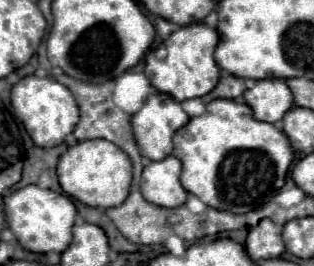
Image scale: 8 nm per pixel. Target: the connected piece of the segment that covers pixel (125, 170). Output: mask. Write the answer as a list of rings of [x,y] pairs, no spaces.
[[[83,140],[71,146],[57,164],[57,176],[61,188],[75,200],[93,208],[115,208],[129,196],[129,186],[133,178],[131,160],[127,154],[109,140]]]

